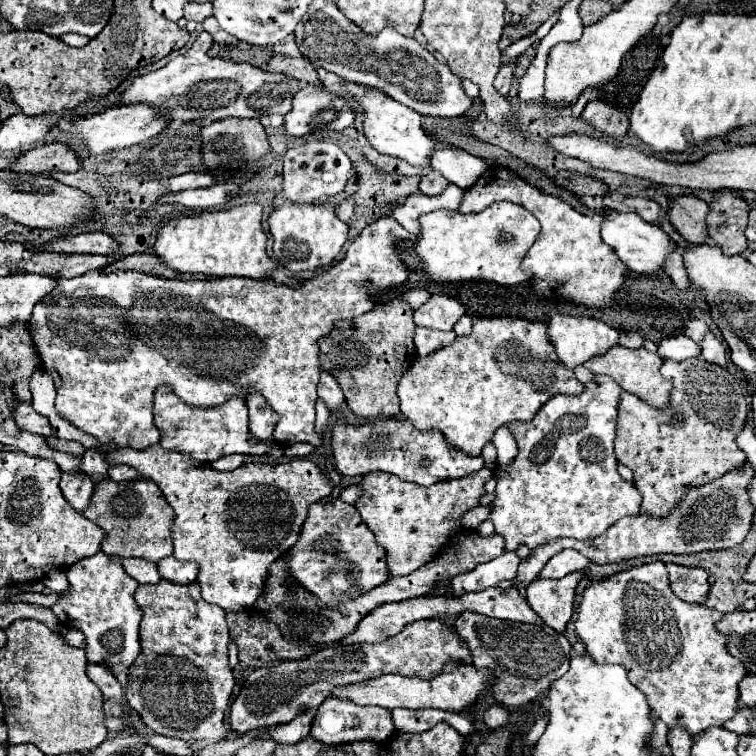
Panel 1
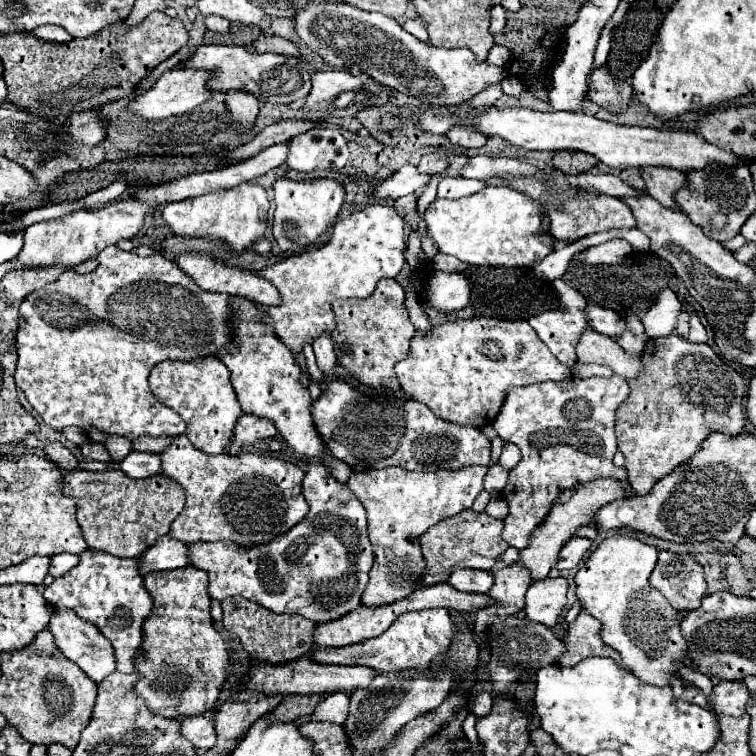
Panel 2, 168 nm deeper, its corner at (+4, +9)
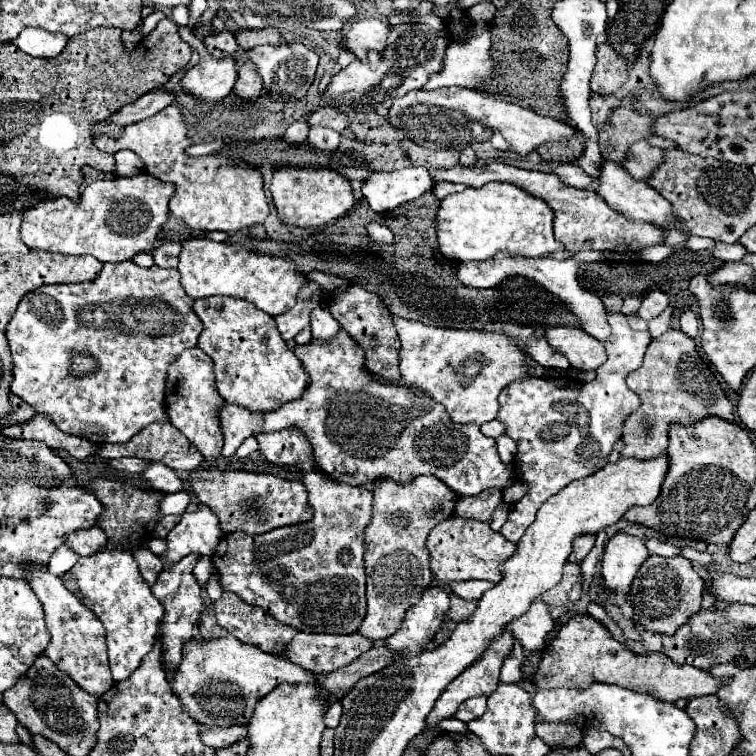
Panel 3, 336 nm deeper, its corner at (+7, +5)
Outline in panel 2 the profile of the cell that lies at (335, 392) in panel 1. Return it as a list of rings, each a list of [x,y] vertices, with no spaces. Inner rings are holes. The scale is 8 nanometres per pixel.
[[[321,334],[319,338],[315,338],[313,342],[313,352],[317,358],[317,366],[325,376],[331,376],[333,370],[337,368],[337,358],[333,352],[333,342],[329,334]]]

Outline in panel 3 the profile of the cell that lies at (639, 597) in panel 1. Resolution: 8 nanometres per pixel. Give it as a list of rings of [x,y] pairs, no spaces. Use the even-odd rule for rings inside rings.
[[[614,534],[604,546],[604,558],[600,562],[600,572],[604,578],[604,586],[608,592],[622,592],[624,596],[630,594],[630,584],[648,558],[648,548],[644,540],[630,536],[630,534]]]

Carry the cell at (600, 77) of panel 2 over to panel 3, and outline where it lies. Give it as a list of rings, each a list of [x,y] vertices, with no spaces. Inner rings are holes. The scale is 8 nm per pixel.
[[[606,42],[596,46],[596,66],[592,72],[592,90],[598,94],[612,94],[616,92],[628,78],[626,74],[626,60]]]

